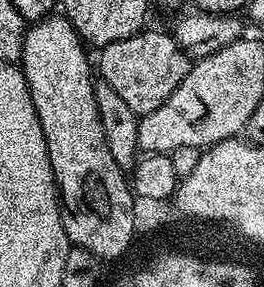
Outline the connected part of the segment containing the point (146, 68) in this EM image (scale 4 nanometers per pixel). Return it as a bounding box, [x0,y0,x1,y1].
[96,29,191,117]

